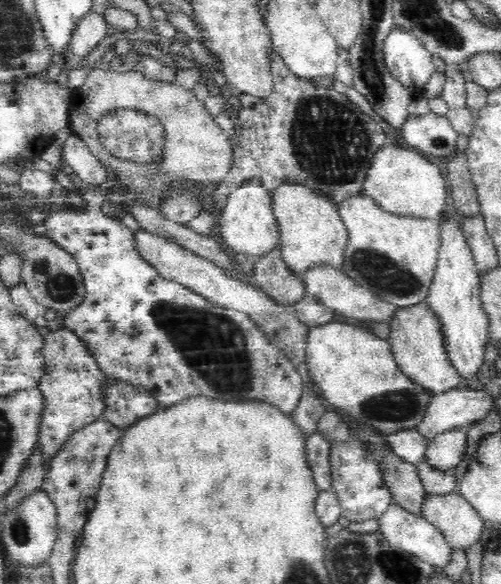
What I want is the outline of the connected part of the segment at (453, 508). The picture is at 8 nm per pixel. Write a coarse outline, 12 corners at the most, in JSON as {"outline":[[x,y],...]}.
{"outline":[[424,490],[417,509],[452,548],[470,548],[483,520],[456,492]]}

